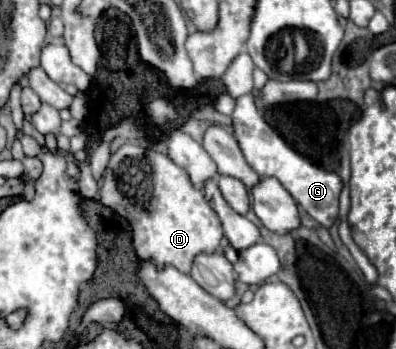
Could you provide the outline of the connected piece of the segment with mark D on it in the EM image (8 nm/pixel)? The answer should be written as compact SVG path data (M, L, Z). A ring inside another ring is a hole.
M124 144L110 156L100 188L100 202L130 222L136 256L152 260L156 268L174 266L188 274L194 256L218 252L224 236L218 216L214 216L204 192L190 184L188 174L166 154L142 146Z

